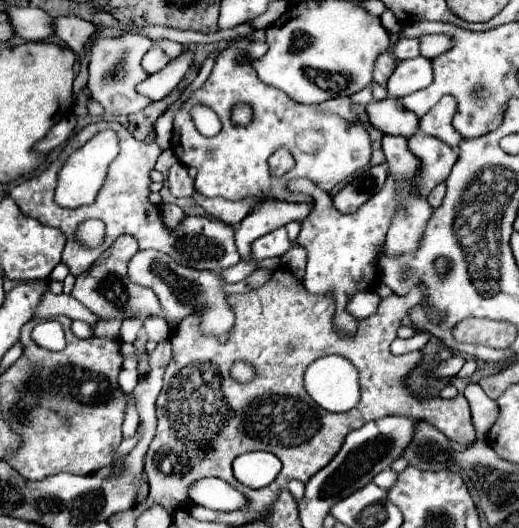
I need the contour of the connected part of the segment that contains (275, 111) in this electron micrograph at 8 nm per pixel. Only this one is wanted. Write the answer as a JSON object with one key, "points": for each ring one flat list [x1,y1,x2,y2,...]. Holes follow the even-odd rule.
{"points":[[231,41,229,47,223,49,217,57,215,67,203,87,193,91,191,97,173,115,171,149,183,165,197,169,199,193,205,197,225,197,233,201,249,195,273,195,281,201,293,201,291,191,287,189,287,181,305,177,329,193,337,183,351,177,369,163,371,137,365,125,359,121,357,113,351,109,351,101,347,97,329,99,321,105,301,105,289,99,289,95,283,91,259,81,257,71,251,65,239,65,235,59,241,55,241,47,253,59,259,59,267,53,265,41],[193,103,209,105,223,123,221,133,211,137,211,141,207,141,209,137,203,137,191,121,189,109],[237,103,247,103,253,109,253,119,243,127,231,121,231,111],[279,147,285,147,295,157,297,165,287,175,275,179,269,175,267,159]]}

